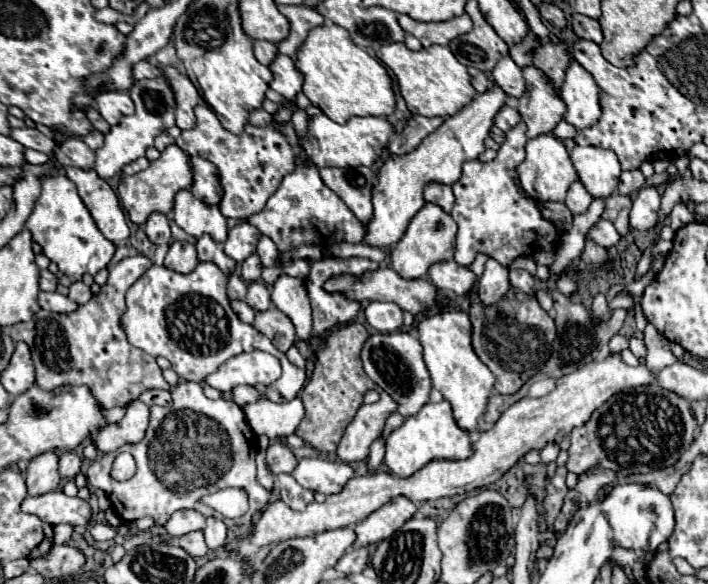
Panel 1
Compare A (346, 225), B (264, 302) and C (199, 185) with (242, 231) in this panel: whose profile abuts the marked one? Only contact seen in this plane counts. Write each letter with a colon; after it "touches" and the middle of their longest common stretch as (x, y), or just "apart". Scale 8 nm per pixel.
A: touches (254, 227)
B: apart
C: apart

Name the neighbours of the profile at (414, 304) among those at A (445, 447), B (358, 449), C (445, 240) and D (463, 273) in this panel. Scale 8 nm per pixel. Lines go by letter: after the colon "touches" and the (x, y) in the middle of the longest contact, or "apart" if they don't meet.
A: apart
B: apart
C: touches (404, 277)
D: touches (432, 284)

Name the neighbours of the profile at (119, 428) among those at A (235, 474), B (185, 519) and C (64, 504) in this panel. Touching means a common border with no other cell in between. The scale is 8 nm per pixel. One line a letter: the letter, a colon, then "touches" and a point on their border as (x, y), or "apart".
A: touches (135, 442)
B: apart
C: apart

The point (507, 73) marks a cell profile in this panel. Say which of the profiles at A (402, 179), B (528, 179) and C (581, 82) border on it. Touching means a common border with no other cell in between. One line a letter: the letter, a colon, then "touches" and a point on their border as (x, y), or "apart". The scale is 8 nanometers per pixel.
A: touches (502, 90)
B: apart
C: apart

